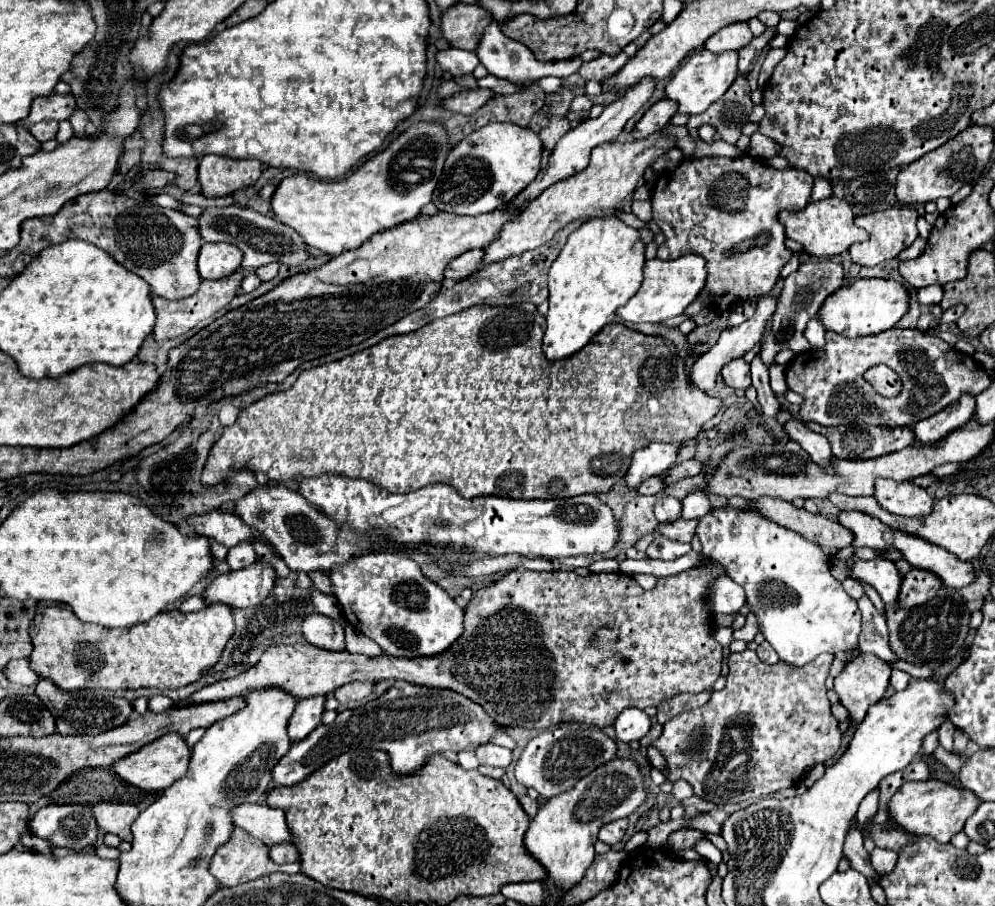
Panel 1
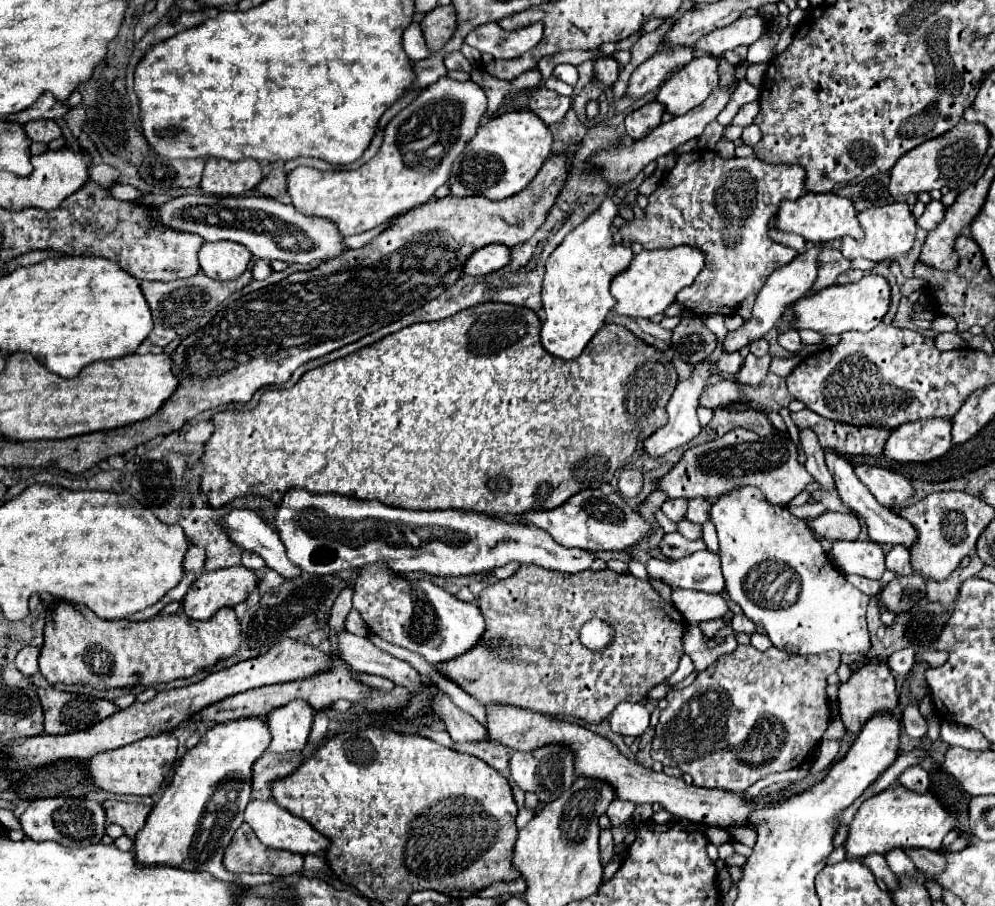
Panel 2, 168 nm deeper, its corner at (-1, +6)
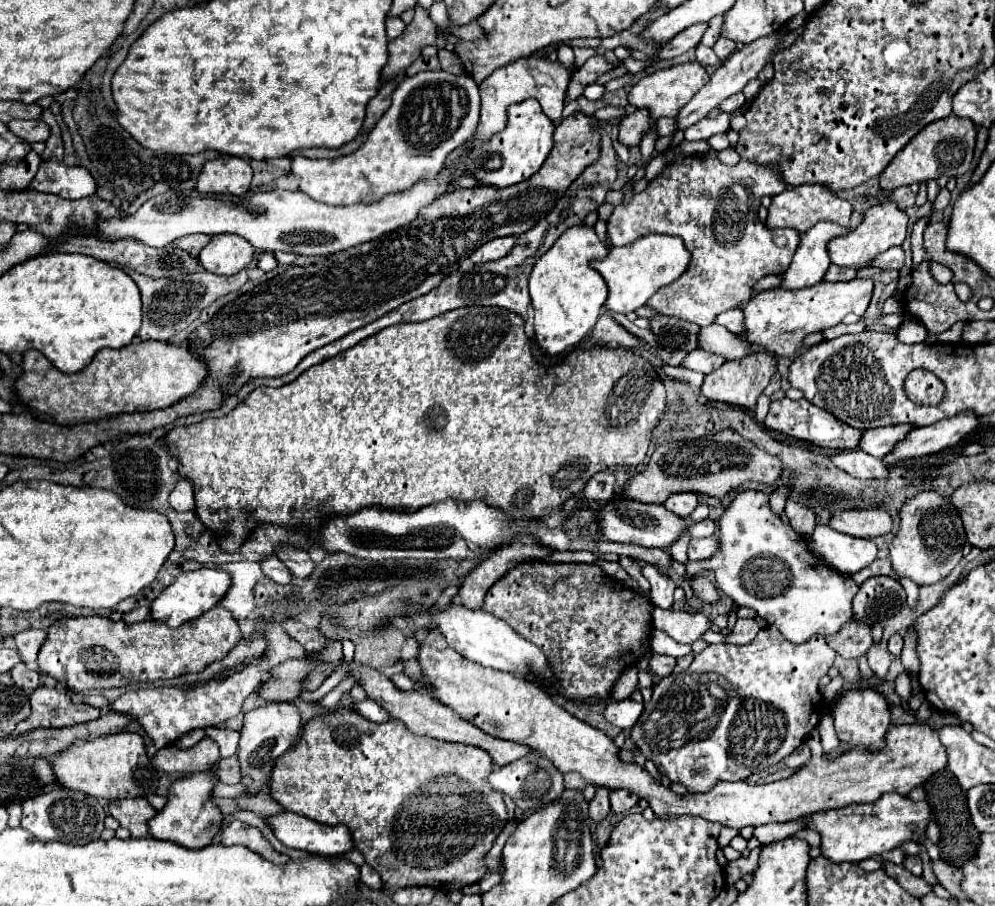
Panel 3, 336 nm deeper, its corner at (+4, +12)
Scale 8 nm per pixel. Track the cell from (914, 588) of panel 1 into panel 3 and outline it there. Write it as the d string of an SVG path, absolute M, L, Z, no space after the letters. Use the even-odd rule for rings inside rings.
M870 577L852 601L852 621L876 625L896 615L906 603L904 587L894 577Z

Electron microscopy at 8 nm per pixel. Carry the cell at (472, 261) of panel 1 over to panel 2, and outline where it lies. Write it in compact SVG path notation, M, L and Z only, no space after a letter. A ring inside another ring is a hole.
M485 245L477 249L463 267L465 275L487 275L499 271L511 261L511 251L505 245Z

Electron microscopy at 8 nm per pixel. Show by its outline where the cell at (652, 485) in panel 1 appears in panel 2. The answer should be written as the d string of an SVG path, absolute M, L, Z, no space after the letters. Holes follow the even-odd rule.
M625 469L619 477L619 493L623 497L637 497L643 487L643 473L637 469Z

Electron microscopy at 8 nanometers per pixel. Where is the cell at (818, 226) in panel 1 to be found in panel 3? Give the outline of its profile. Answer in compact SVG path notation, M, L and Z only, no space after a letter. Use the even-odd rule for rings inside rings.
M798 185L794 189L786 189L786 191L772 197L772 205L768 207L766 225L768 225L768 229L790 227L790 229L796 229L798 233L806 233L818 221L832 221L842 227L848 227L850 215L852 215L852 205L848 201L840 199L828 187L824 187L824 185Z

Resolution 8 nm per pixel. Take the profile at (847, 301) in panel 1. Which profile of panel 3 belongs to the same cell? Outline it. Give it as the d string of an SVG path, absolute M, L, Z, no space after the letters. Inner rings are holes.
M852 279L846 283L828 283L820 281L806 289L768 289L754 295L744 307L744 333L740 335L750 345L776 353L778 357L796 357L804 347L802 341L808 333L824 331L828 327L838 325L848 313L864 315L872 297L872 279Z

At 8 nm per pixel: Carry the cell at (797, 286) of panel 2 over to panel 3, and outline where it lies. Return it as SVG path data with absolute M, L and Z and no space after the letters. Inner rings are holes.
M818 223L814 229L806 231L806 235L802 235L802 241L798 245L798 251L794 253L790 267L786 269L786 273L782 273L782 287L804 289L822 281L824 273L830 267L826 251L830 239L848 235L850 231L852 227L840 227L834 223Z

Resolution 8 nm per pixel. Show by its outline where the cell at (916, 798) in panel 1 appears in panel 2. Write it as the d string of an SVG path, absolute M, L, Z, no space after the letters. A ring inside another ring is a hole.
M893 783L889 789L861 805L857 817L849 825L849 837L845 841L847 859L861 859L869 853L887 853L893 847L927 847L937 851L945 835L955 829L955 821L955 813L949 813L933 793L915 793Z

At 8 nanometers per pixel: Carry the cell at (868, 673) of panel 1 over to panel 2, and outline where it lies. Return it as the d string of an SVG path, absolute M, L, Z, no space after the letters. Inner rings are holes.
M885 661L877 663L865 663L859 669L851 673L851 677L839 685L839 713L841 719L851 733L859 733L865 721L875 713L875 711L891 711L897 705L897 691L895 691L895 677Z

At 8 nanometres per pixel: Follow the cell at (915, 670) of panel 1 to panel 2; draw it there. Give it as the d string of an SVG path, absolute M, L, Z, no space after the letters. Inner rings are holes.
M755 487L735 489L717 501L709 511L709 521L719 533L719 559L729 597L743 609L743 613L763 627L777 649L797 655L839 651L867 655L871 651L871 637L867 631L865 611L869 597L853 587L839 569L833 567L819 539L811 533L805 521L793 517L785 507L771 505Z

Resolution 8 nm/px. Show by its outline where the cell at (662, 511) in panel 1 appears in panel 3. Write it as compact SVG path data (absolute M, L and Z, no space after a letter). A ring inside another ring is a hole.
M678 493L678 495L670 495L666 499L666 509L670 509L676 515L682 515L684 519L696 509L698 505L698 495L696 493Z

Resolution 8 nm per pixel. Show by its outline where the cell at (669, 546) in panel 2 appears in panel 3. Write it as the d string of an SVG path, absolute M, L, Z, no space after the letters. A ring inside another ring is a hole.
M708 537L708 539L690 539L688 557L690 557L690 561L702 561L702 559L710 559L718 551L720 551L720 541L714 539L714 537Z

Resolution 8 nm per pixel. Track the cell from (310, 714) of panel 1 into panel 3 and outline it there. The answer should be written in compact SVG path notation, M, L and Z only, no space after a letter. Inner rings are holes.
M270 703L244 715L238 743L238 761L242 783L246 785L246 791L250 795L258 795L270 783L274 761L292 747L294 737L298 733L300 733L300 713L292 703Z

